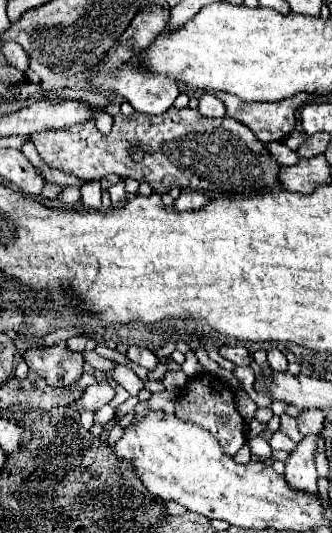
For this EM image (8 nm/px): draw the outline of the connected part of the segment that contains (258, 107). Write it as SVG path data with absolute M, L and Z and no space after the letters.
M213 92L219 96L227 108L227 116L239 120L263 142L285 140L295 130L295 112L305 102L315 100L311 94L297 94L295 98L279 100L279 102L241 102L239 98L231 98L227 92Z

